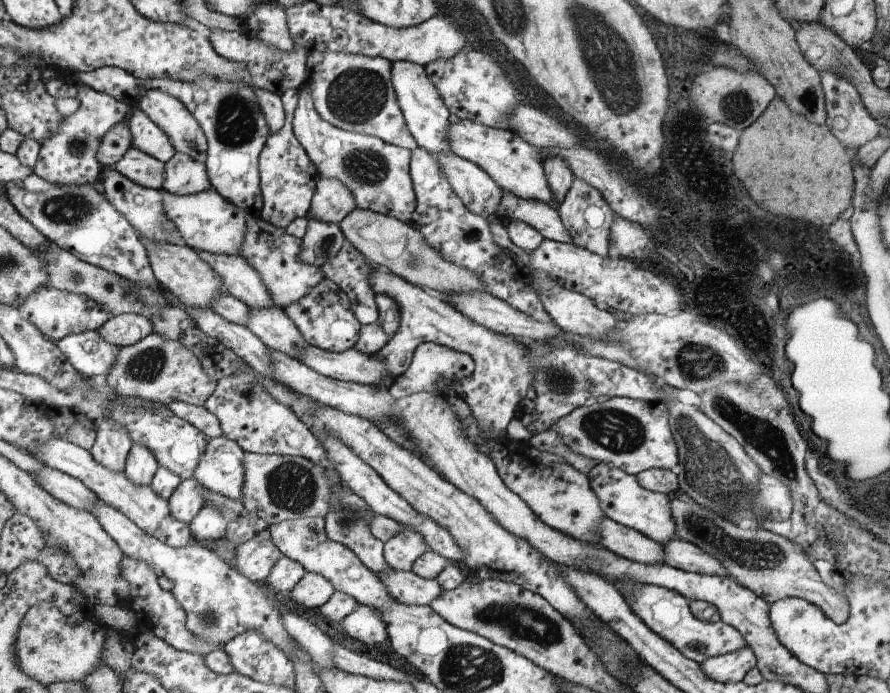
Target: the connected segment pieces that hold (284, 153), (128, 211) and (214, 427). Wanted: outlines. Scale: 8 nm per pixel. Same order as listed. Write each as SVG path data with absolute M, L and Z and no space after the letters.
M292 89L281 94L285 109L285 126L280 132L270 134L260 154L260 185L264 206L260 217L276 228L285 229L293 220L307 217L312 206L313 194L320 174L317 165L310 160L304 145L293 131L293 119L300 99L300 90Z
M106 167L102 172L102 192L130 221L130 224L137 229L138 234L149 238L152 242L169 242L169 236L173 231L168 231L165 224L170 221L163 207L163 194L156 189L140 186L120 174L114 167Z
M174 401L167 406L182 420L188 421L200 429L208 439L223 434L218 417L214 416L205 406L191 405L184 401Z

